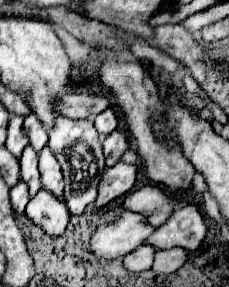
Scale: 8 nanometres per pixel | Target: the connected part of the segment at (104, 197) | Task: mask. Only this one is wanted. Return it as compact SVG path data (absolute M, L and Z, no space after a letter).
M118 162L112 168L106 168L100 178L100 184L98 184L98 198L94 200L94 206L86 208L86 212L102 210L106 204L110 204L112 200L126 194L134 186L134 182L136 182L136 166L134 164Z

